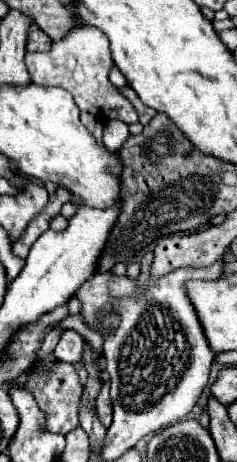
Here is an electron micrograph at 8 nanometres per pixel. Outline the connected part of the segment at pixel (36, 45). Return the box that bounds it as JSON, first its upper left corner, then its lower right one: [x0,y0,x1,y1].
[26,24,52,52]

